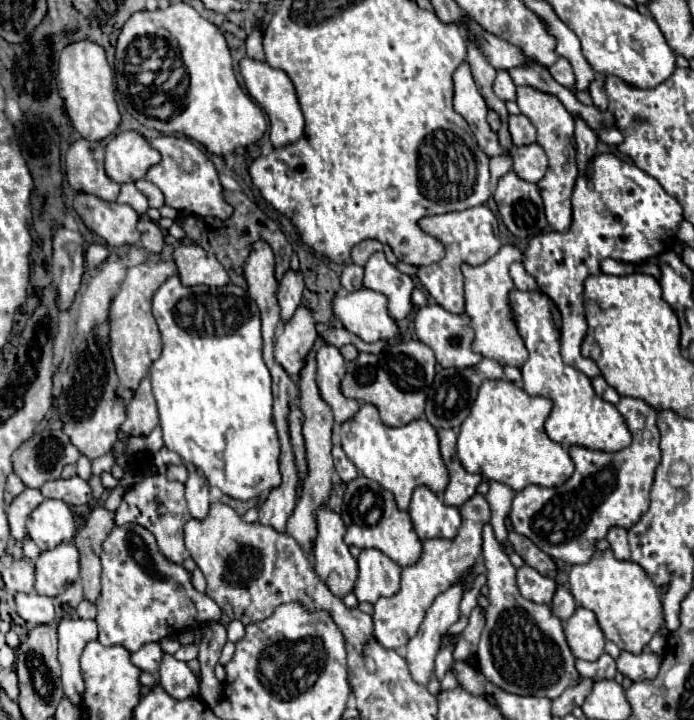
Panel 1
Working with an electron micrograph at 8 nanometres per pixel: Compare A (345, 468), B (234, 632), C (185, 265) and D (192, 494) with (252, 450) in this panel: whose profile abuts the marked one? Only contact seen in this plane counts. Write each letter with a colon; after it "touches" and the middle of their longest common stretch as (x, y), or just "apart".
A: apart
B: apart
C: touches (199, 284)
D: touches (204, 477)

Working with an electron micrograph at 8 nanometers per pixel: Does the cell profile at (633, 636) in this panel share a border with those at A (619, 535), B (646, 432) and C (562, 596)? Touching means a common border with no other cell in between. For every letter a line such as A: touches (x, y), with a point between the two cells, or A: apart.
A: touches (617, 557)
B: touches (586, 561)
C: touches (571, 594)

